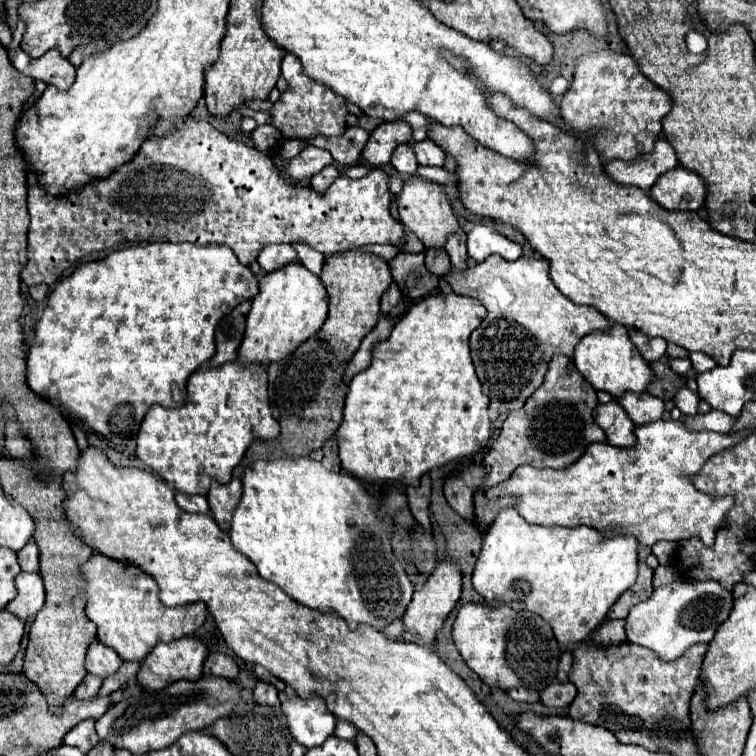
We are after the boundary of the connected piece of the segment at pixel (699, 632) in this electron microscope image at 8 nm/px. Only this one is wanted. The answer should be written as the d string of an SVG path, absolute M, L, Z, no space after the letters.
M675 580L657 588L649 600L631 608L625 630L627 640L653 650L661 660L679 658L697 642L711 642L735 604L733 592L715 580Z

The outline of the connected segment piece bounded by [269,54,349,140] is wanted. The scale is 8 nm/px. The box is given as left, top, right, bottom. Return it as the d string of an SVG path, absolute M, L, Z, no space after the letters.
M285 54L283 62L283 78L287 80L287 90L269 110L269 122L281 132L283 138L315 138L315 136L341 136L347 128L347 104L343 98L335 96L329 88L307 78L301 70L299 60L293 54Z

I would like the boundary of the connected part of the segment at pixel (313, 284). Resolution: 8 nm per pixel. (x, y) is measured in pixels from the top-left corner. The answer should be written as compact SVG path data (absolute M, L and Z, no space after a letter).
M291 262L269 272L259 282L259 294L251 300L247 328L239 348L239 362L269 364L285 358L299 344L319 332L327 318L327 304L329 296L325 292L325 284L321 284L321 278L301 262Z

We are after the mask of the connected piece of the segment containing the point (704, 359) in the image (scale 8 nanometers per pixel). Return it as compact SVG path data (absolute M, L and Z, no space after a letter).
M691 352L691 354L689 354L689 360L691 360L695 372L707 372L707 370L711 370L711 368L717 366L715 360L709 358L709 356L705 356L703 352Z

